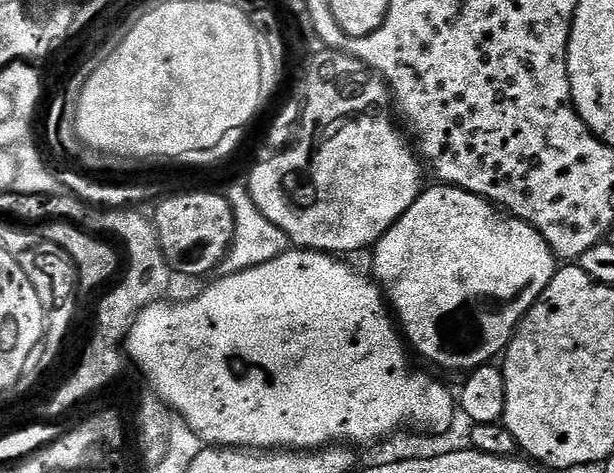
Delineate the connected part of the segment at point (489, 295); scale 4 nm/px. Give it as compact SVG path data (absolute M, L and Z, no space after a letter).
M438 182L433 186L435 188L427 187L423 190L412 207L378 239L372 249L372 255L374 255L372 276L380 285L407 345L415 353L418 351L424 359L431 360L442 368L473 370L491 363L495 359L493 356L501 357L505 353L510 339L514 337L514 331L518 329L519 322L526 317L526 311L536 302L536 298L540 298L540 294L544 294L548 282L554 277L556 257L546 239L536 229L528 222L517 220L515 216L499 208L497 204L491 204L483 196L477 196L463 188L453 188L451 184Z

